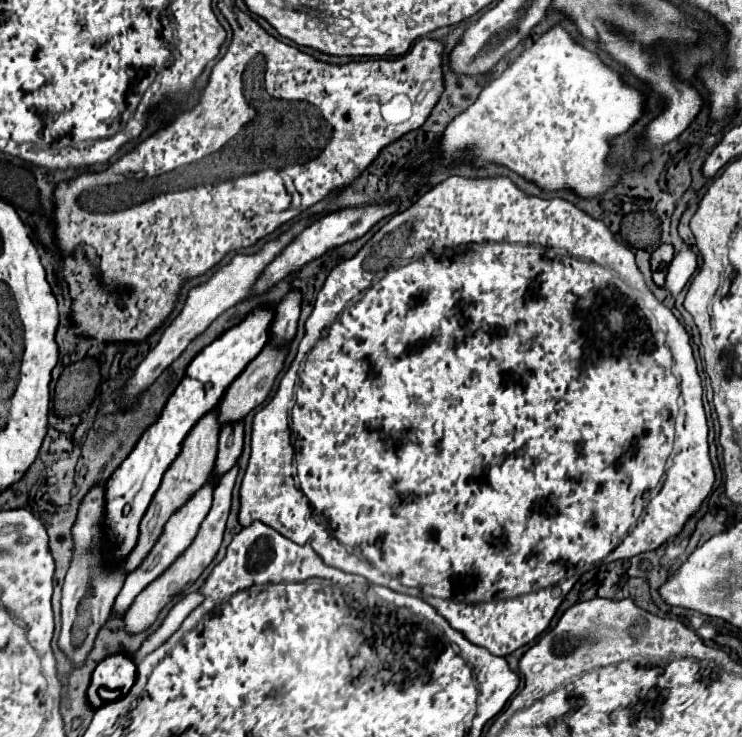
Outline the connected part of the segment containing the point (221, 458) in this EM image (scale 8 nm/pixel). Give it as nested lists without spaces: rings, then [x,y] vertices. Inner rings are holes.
[[[242,422],[236,424],[226,424],[220,430],[220,438],[218,438],[218,456],[214,462],[214,484],[218,484],[218,480],[238,462],[240,454],[242,454],[242,438],[244,438],[244,426]]]

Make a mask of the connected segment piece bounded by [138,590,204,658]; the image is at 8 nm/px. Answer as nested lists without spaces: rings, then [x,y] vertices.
[[[196,590],[196,592],[192,592],[192,594],[186,594],[186,596],[170,610],[170,614],[168,614],[166,620],[162,622],[162,626],[142,644],[142,648],[138,650],[138,658],[144,658],[144,656],[150,654],[150,650],[160,648],[160,646],[180,628],[180,624],[184,622],[184,618],[188,618],[188,614],[190,614],[196,606],[200,606],[202,600],[204,600],[204,596],[202,596],[200,590]]]

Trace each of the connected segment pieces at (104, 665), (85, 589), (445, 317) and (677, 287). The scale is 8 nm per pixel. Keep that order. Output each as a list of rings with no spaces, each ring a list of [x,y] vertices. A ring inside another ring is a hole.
[[[114,654],[108,656],[104,662],[100,662],[92,674],[92,682],[88,688],[88,700],[92,706],[100,708],[100,698],[98,690],[108,688],[108,690],[120,690],[122,696],[128,694],[136,680],[136,666],[126,654]]]
[[[104,484],[94,486],[82,500],[78,520],[72,528],[74,560],[62,588],[62,630],[58,648],[66,654],[74,668],[82,668],[88,652],[94,646],[96,634],[106,624],[112,612],[112,604],[124,584],[124,568],[106,568],[102,562],[102,518],[104,518]]]
[[[450,176],[442,184],[422,194],[408,210],[392,216],[364,244],[364,248],[354,258],[338,264],[326,278],[326,284],[322,286],[314,302],[314,310],[306,320],[306,334],[298,346],[298,354],[292,366],[280,380],[274,398],[254,416],[252,440],[250,440],[252,454],[240,486],[238,522],[240,526],[246,528],[254,520],[260,520],[262,524],[274,528],[276,532],[280,532],[282,536],[286,536],[296,544],[310,544],[314,552],[328,566],[334,566],[348,574],[364,576],[368,582],[378,586],[388,586],[390,590],[400,594],[420,596],[428,604],[432,604],[436,612],[450,622],[452,628],[462,630],[464,638],[468,638],[472,644],[482,646],[496,656],[508,656],[520,646],[534,642],[550,626],[556,608],[577,582],[577,578],[572,576],[563,583],[532,592],[546,584],[546,574],[550,572],[550,566],[554,568],[554,564],[558,564],[566,570],[572,568],[582,570],[584,566],[600,562],[612,554],[615,556],[617,552],[618,556],[610,560],[632,558],[636,554],[660,548],[666,540],[682,532],[684,524],[688,522],[690,516],[694,516],[700,510],[704,498],[710,494],[714,484],[714,470],[708,456],[706,438],[708,438],[708,424],[702,406],[702,380],[696,372],[690,338],[671,310],[666,308],[646,286],[644,276],[638,270],[630,248],[620,244],[614,238],[614,234],[606,228],[604,222],[590,218],[588,214],[584,214],[574,204],[562,198],[550,198],[550,200],[530,198],[524,192],[520,192],[506,176],[496,176],[496,178]],[[544,246],[564,248],[572,256],[550,254],[546,252],[548,248]],[[454,247],[456,250],[452,250],[454,252],[452,256],[426,254],[430,250],[434,253],[442,253],[446,248]],[[299,373],[300,380],[296,390],[296,404],[294,404],[294,384],[296,378],[299,378]],[[290,412],[292,412],[292,444],[290,444],[290,424],[288,424]],[[674,418],[675,421],[680,421],[676,427],[680,434],[676,442],[674,442]]]
[[[682,248],[674,256],[666,274],[666,288],[672,292],[672,296],[676,296],[686,286],[696,268],[698,268],[698,258],[690,248]]]

